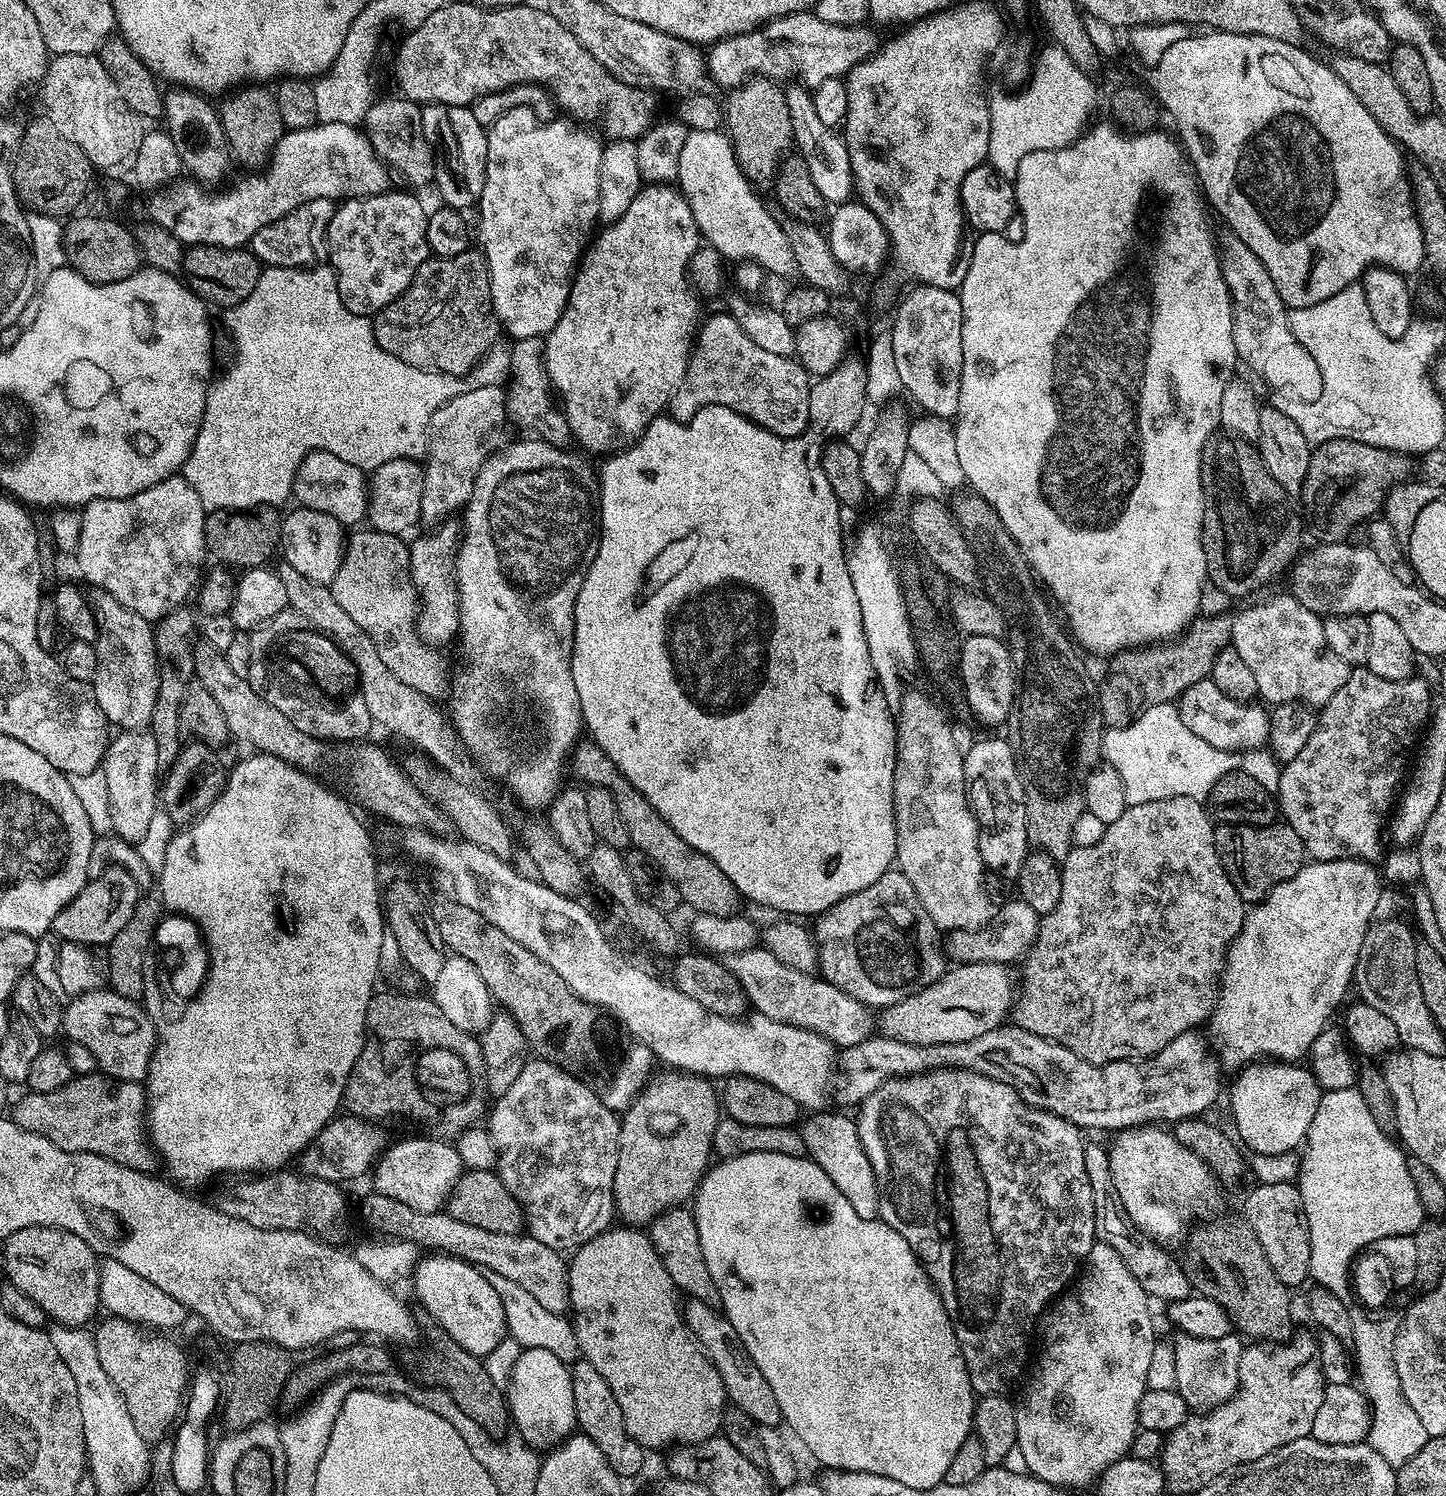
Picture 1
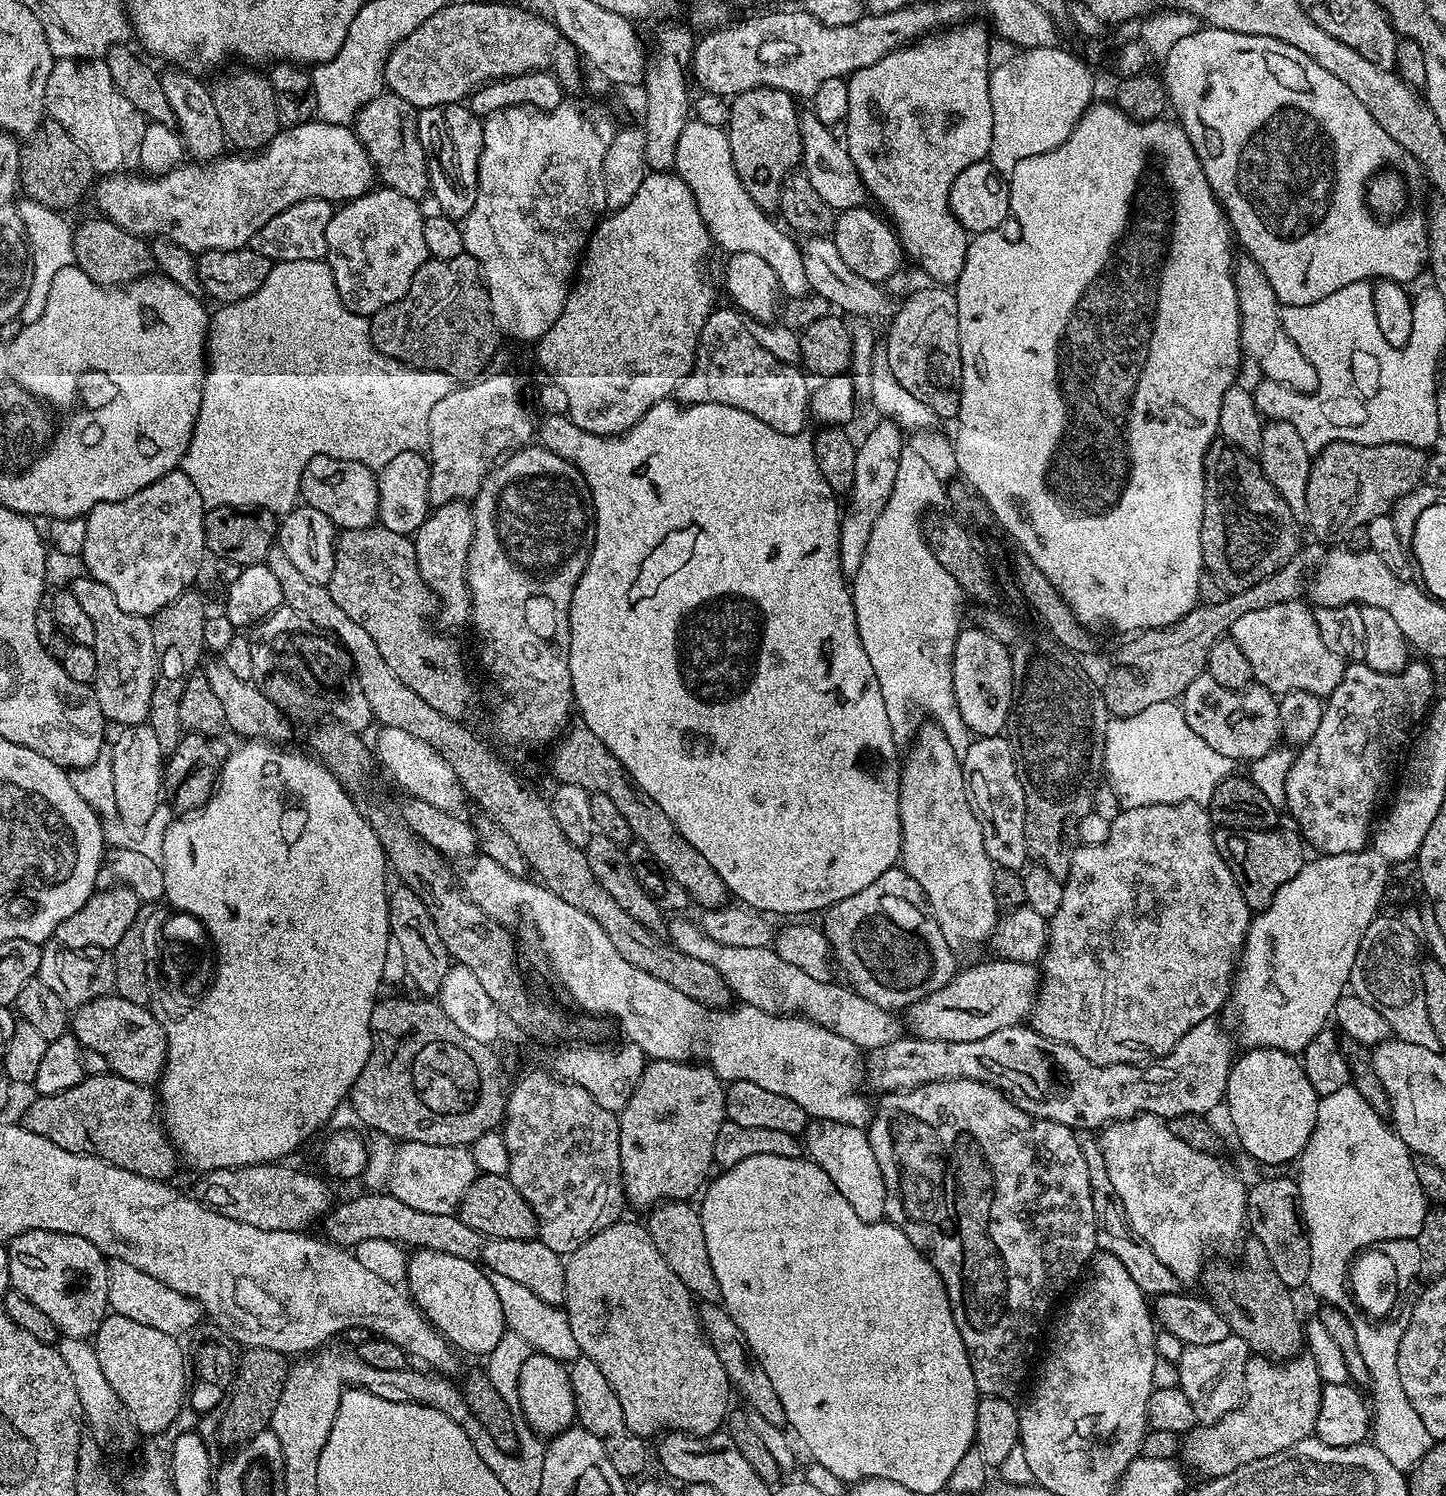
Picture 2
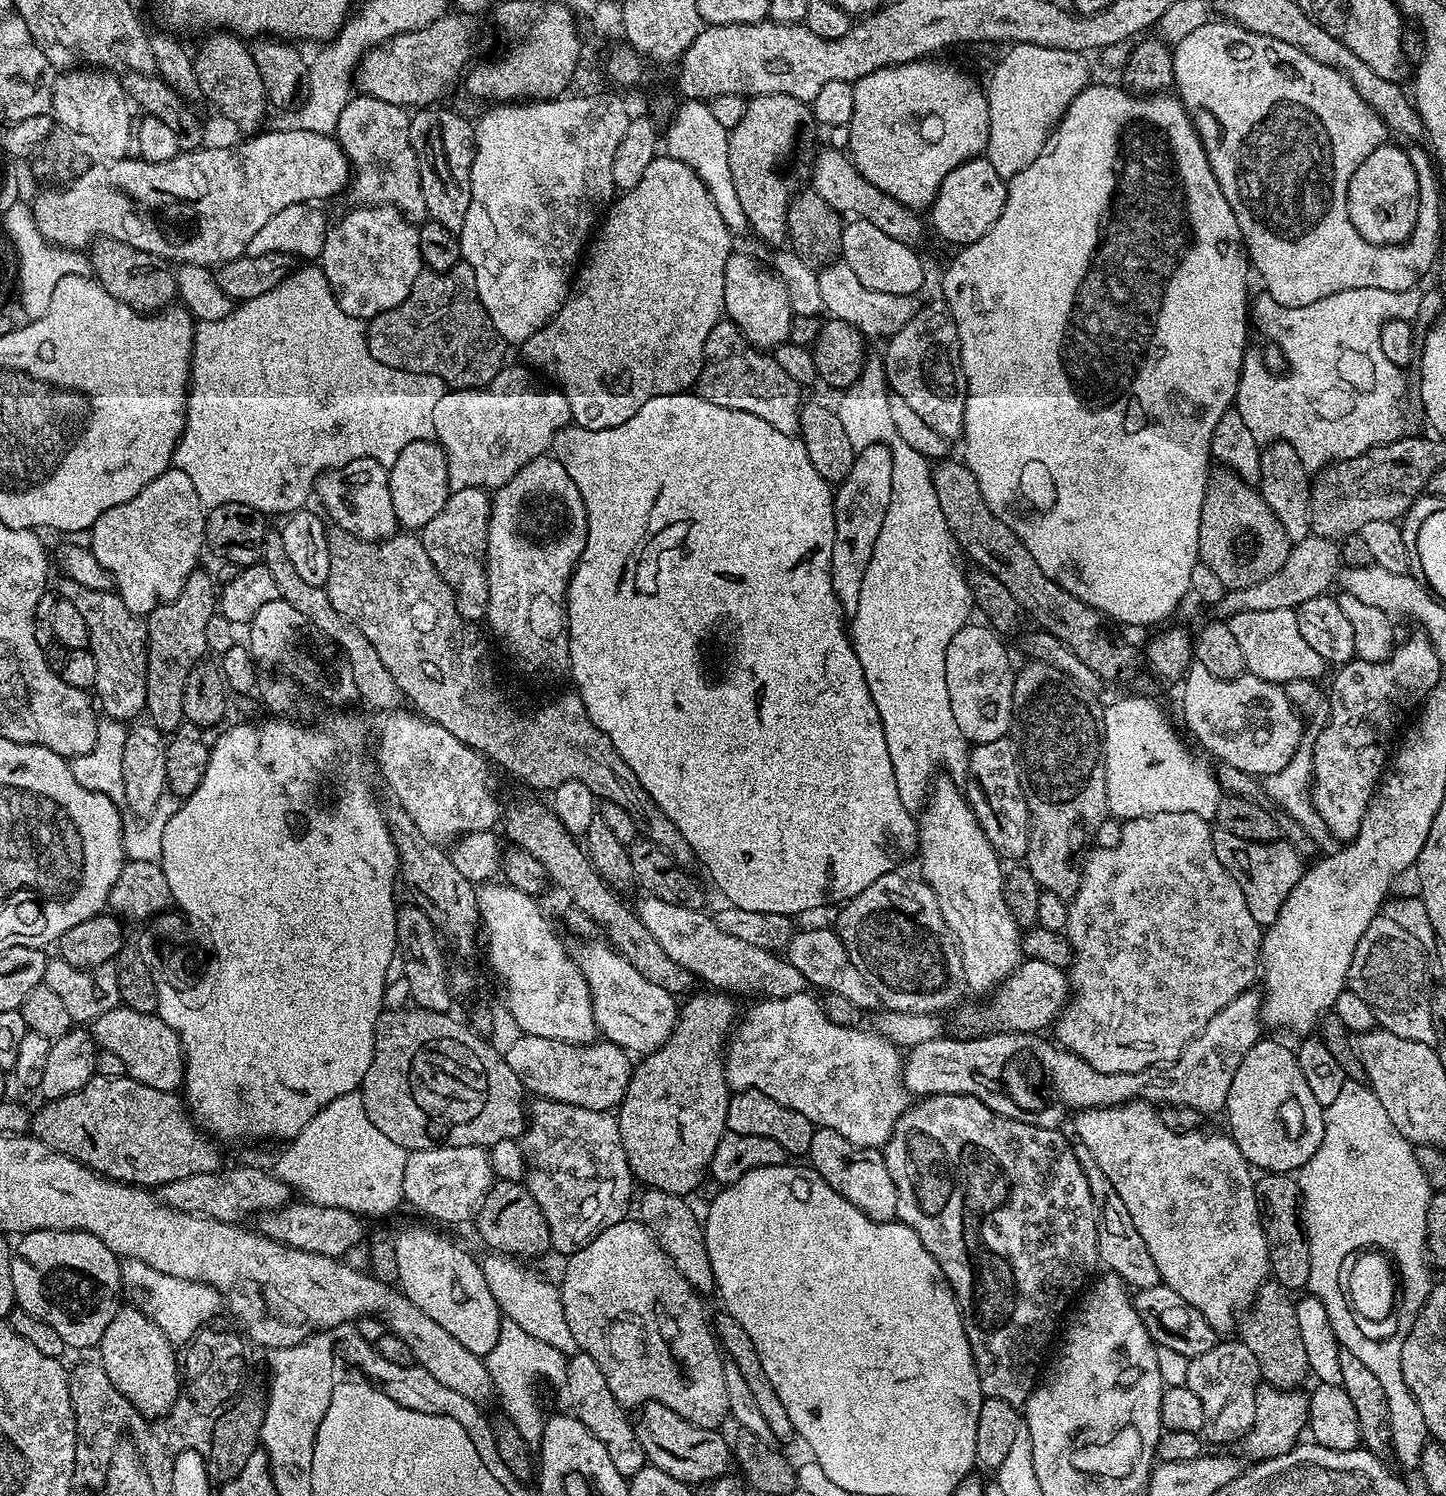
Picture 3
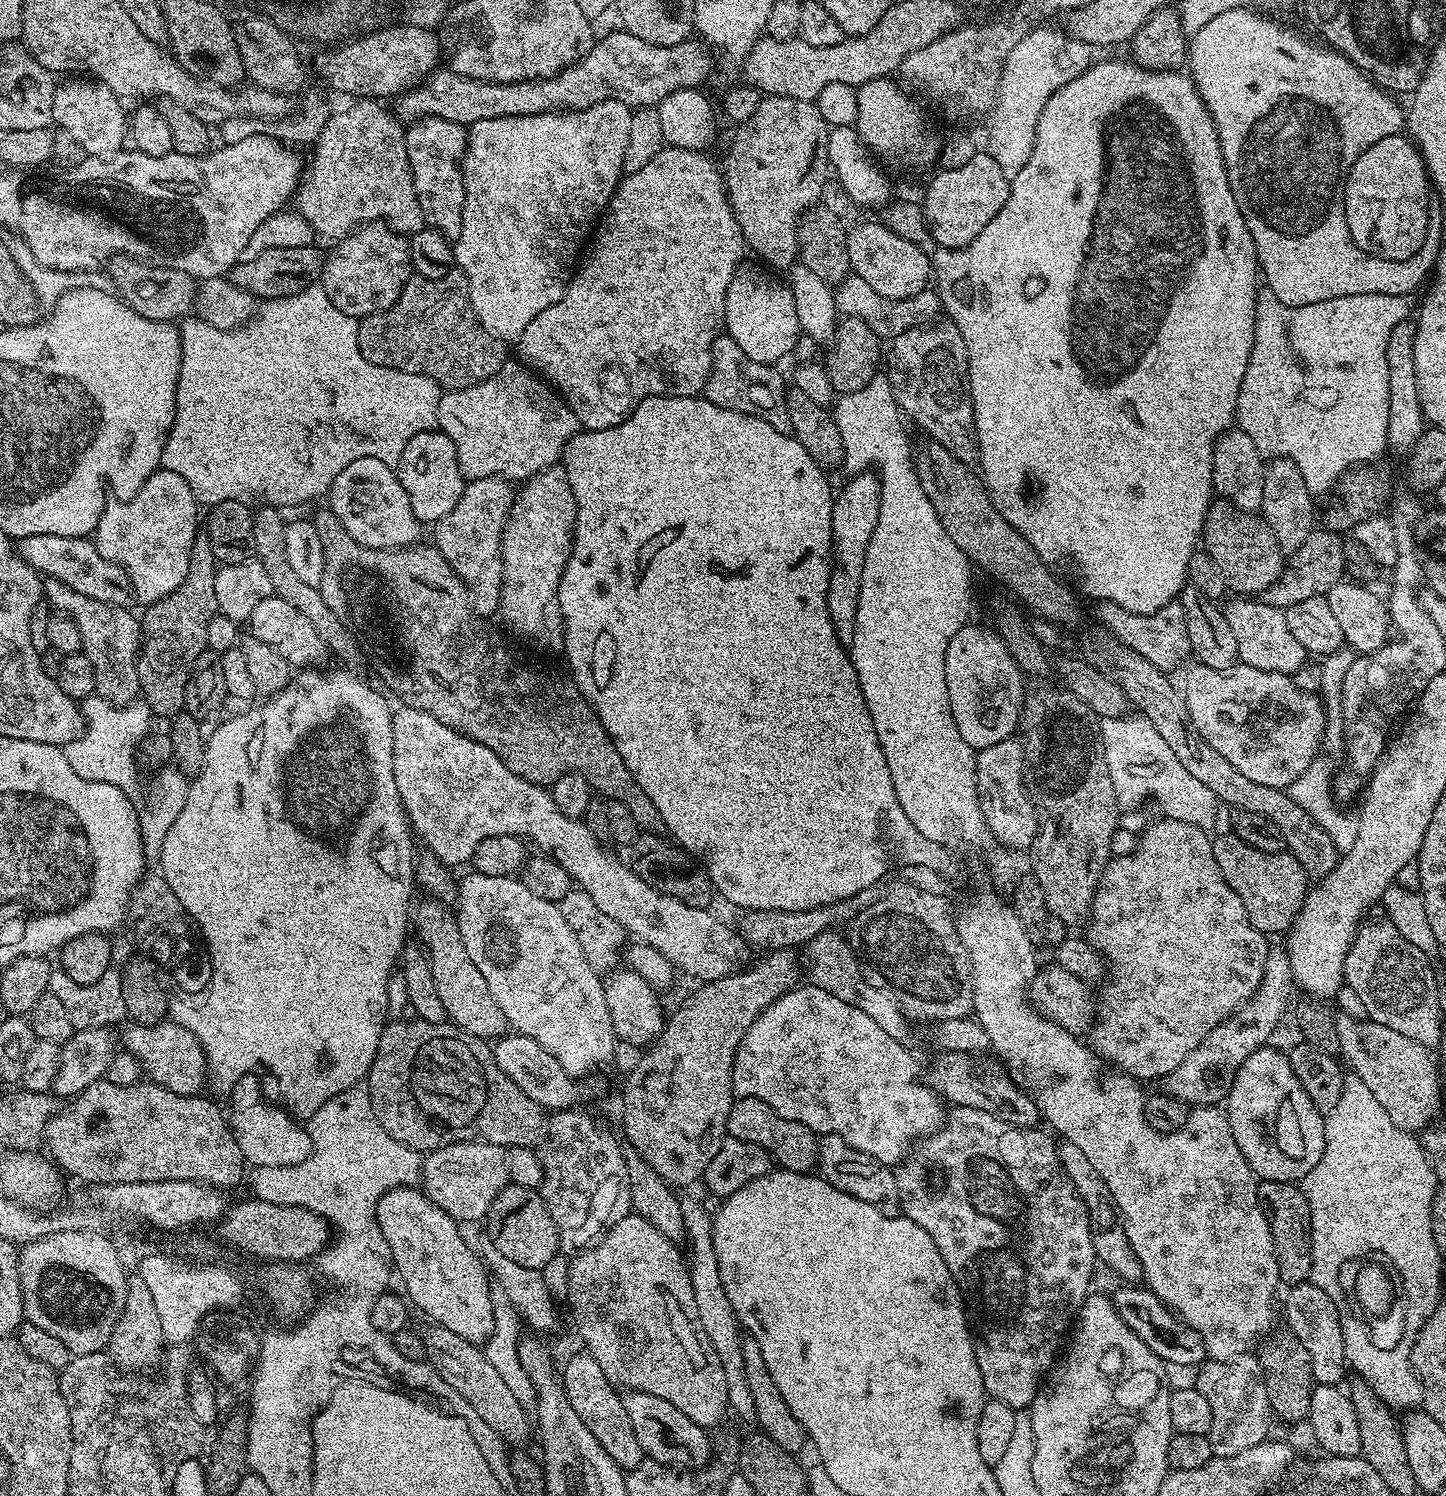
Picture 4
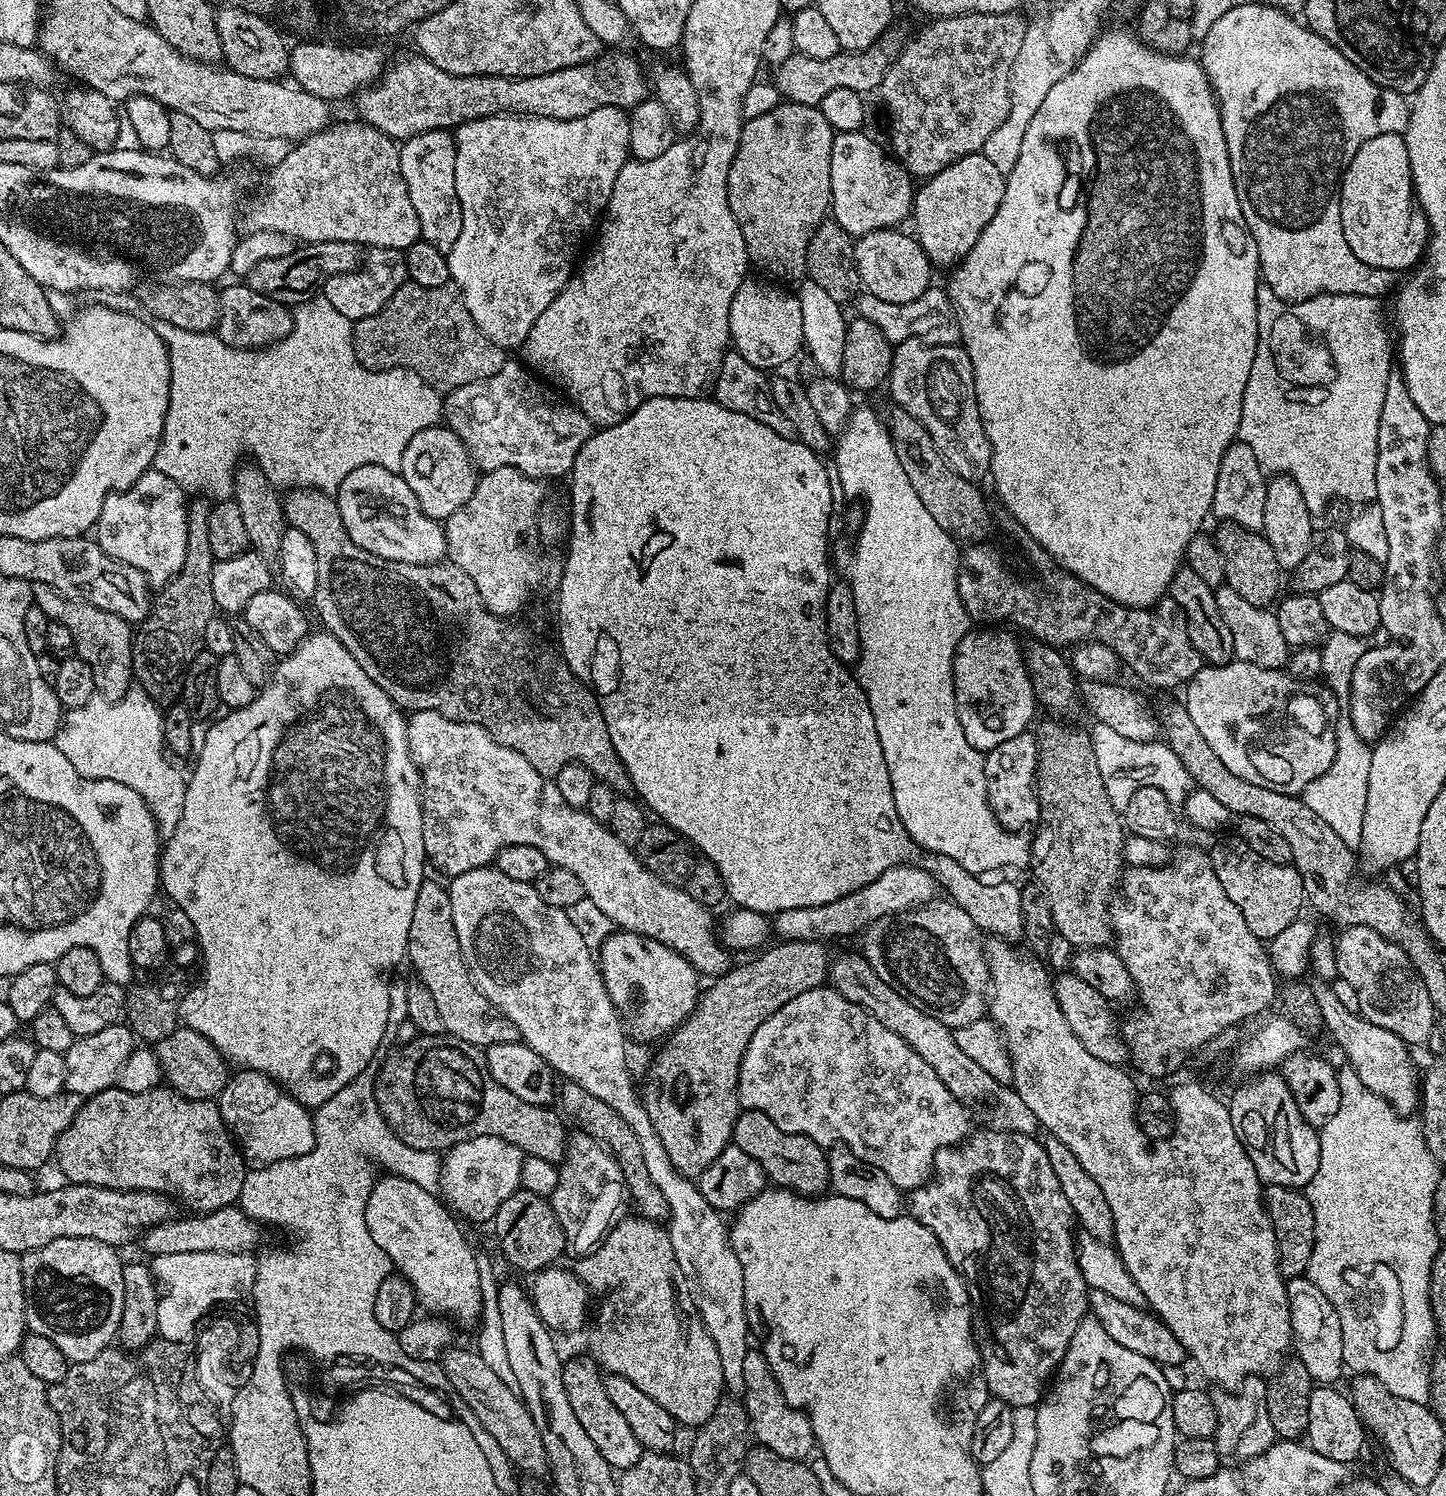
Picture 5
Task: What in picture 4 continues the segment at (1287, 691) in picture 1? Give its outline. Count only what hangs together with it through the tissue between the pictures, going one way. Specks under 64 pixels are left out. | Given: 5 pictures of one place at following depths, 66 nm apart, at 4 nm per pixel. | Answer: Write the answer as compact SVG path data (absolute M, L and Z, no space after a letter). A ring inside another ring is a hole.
M1232 598L1222 611L1226 622L1230 622L1230 630L1238 641L1239 663L1246 668L1263 672L1298 671L1306 663L1306 653L1301 643L1290 634L1283 611L1264 603L1260 598Z

